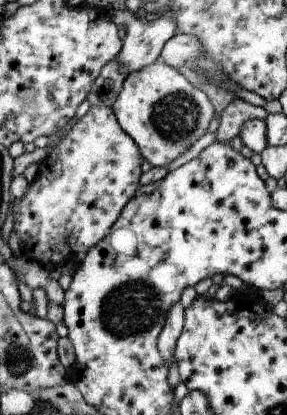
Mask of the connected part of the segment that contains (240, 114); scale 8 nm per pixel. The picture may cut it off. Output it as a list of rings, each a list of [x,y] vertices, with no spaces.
[[[236,98],[221,112],[215,124],[219,125],[216,141],[228,143],[239,134],[240,127],[250,118],[266,120],[269,113],[263,107],[251,105],[244,99]]]

